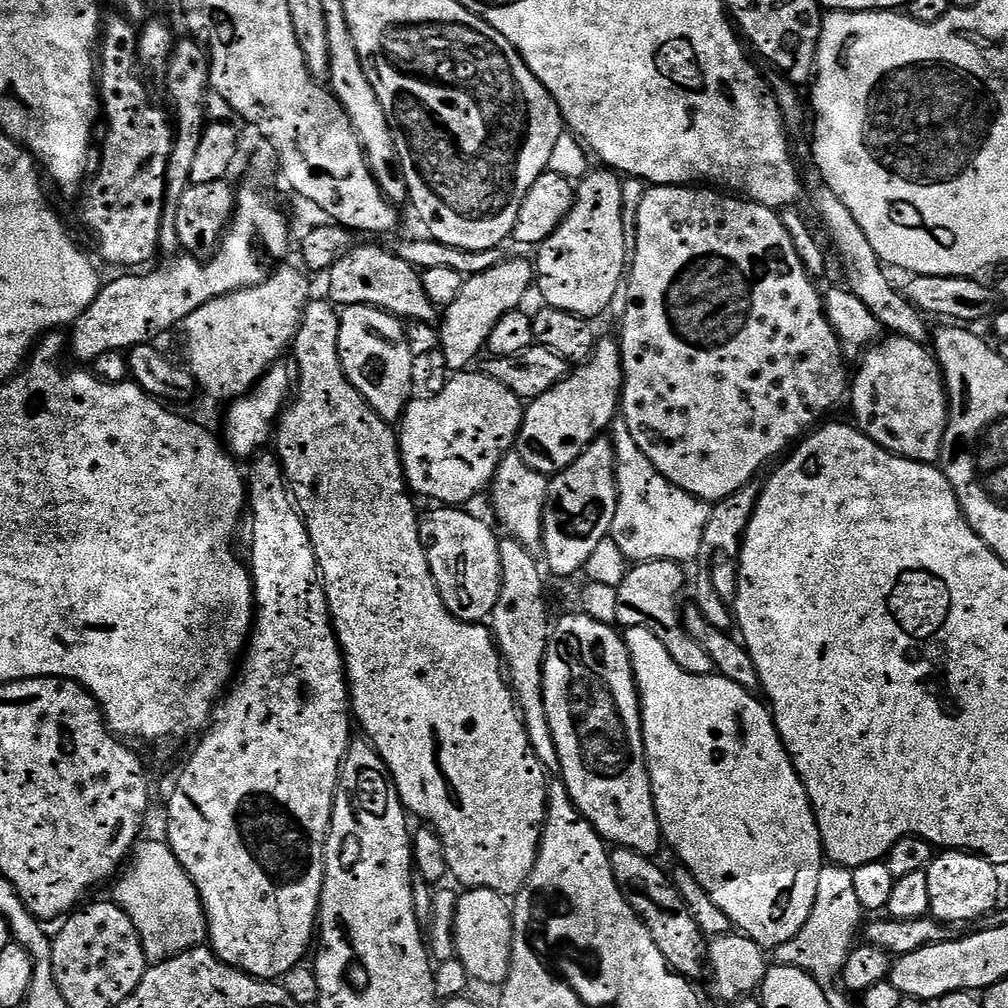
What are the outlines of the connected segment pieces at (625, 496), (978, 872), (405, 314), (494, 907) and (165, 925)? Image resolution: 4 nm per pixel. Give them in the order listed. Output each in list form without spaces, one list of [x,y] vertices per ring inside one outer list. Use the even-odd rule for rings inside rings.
[[[617,418],[612,421],[610,439],[615,446],[616,478],[616,509],[610,537],[617,543],[625,560],[636,564],[645,564],[651,560],[673,560],[675,564],[684,566],[687,565],[687,560],[699,557],[702,534],[712,513],[709,501],[699,500],[694,494],[671,484],[646,458],[646,454],[642,454],[624,419]]]
[[[944,850],[933,855],[926,869],[930,882],[930,916],[941,924],[957,926],[980,920],[995,911],[1000,900],[1000,876],[997,865],[975,852]]]
[[[372,244],[353,246],[336,261],[334,267],[328,269],[327,299],[336,306],[365,304],[381,308],[392,316],[399,316],[401,321],[417,320],[420,324],[428,324],[437,319],[438,309],[426,294],[420,281],[421,273],[410,267],[395,251],[375,248]]]
[[[485,888],[467,889],[459,895],[453,927],[455,955],[473,981],[503,985],[512,957],[512,934],[512,910],[505,897]]]
[[[163,839],[143,840],[131,853],[128,873],[115,881],[114,900],[134,922],[149,961],[159,962],[197,947],[205,939],[206,921],[198,890],[171,848]]]

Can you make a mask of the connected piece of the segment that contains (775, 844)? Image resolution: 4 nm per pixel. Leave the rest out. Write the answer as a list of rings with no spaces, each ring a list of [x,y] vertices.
[[[642,626],[623,629],[622,635],[626,650],[630,654],[636,690],[640,693],[644,762],[648,766],[654,806],[667,847],[669,844],[676,851],[676,856],[680,859],[677,861],[692,871],[692,877],[707,890],[710,898],[714,898],[714,906],[718,906],[718,910],[722,910],[722,914],[726,914],[732,925],[747,936],[751,943],[760,945],[764,950],[783,948],[800,933],[802,926],[806,926],[806,918],[810,918],[810,910],[814,910],[814,898],[818,894],[818,874],[825,866],[826,857],[812,803],[806,794],[806,786],[802,786],[802,778],[796,773],[792,760],[788,757],[769,705],[759,695],[738,686],[738,682],[730,682],[730,678],[719,674],[690,674],[682,670],[682,666],[678,666],[678,662],[670,658],[670,650],[666,650],[666,646],[662,646],[662,642],[658,642],[658,638],[654,638],[654,634],[650,634],[650,630]]]

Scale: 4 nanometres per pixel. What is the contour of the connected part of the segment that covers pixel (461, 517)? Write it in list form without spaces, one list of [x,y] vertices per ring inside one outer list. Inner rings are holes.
[[[438,506],[423,513],[419,538],[427,552],[428,568],[443,604],[460,621],[483,623],[491,615],[501,593],[500,538],[480,518],[456,506]]]

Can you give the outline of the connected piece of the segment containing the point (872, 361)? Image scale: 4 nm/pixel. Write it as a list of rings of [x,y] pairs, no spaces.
[[[885,335],[879,343],[859,357],[860,369],[854,372],[850,380],[850,400],[852,396],[855,427],[865,432],[878,446],[896,456],[905,456],[907,460],[917,460],[920,464],[936,464],[948,429],[948,389],[935,355],[926,349],[924,344],[905,336]]]

